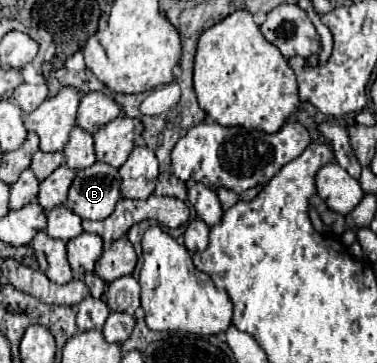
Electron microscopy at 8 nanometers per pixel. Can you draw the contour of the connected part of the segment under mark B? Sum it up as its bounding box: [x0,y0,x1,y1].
[64,161,122,219]

